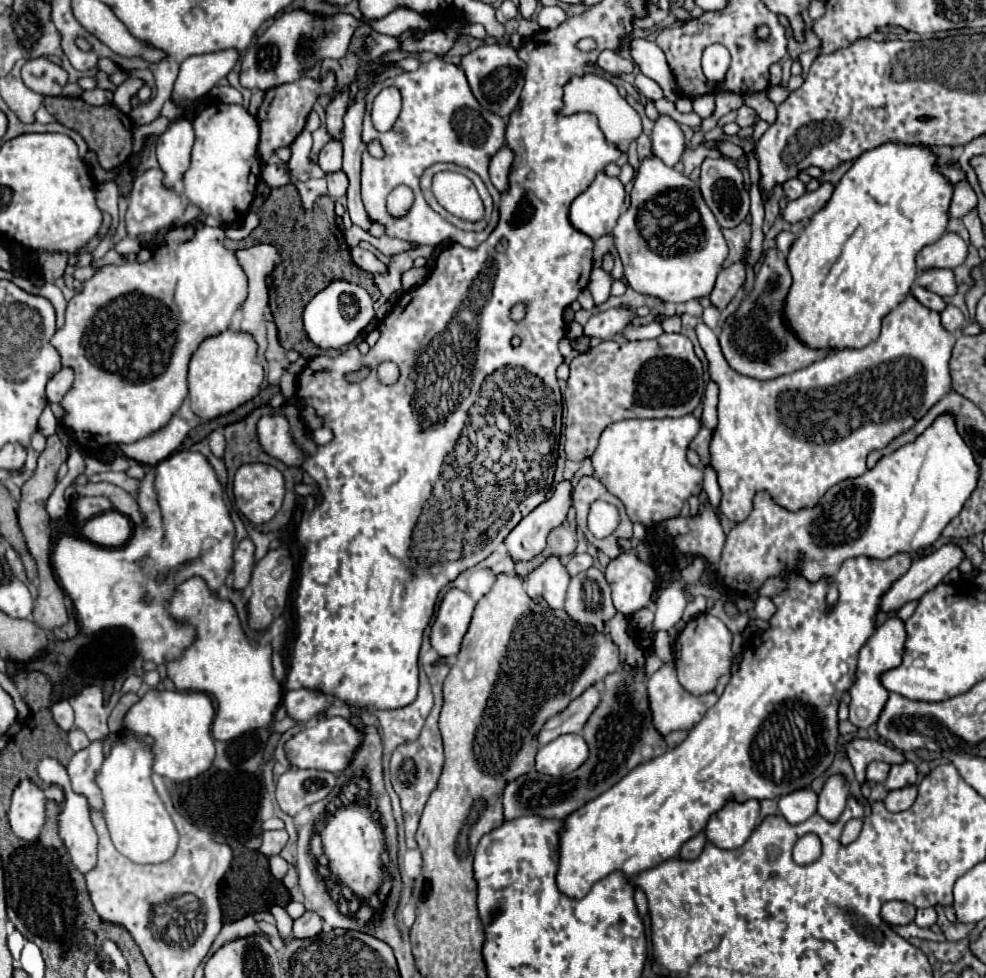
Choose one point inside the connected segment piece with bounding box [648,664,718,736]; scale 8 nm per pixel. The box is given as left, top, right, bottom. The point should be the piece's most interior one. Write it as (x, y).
(672, 708)

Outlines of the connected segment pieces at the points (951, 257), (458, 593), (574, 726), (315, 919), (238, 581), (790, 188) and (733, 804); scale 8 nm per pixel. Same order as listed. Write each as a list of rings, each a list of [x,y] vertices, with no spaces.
[[[948,232],[938,242],[918,252],[916,266],[918,266],[918,272],[924,272],[928,268],[956,268],[964,264],[966,256],[968,256],[966,242],[958,234]]]
[[[458,588],[446,592],[430,630],[430,644],[442,658],[452,658],[460,652],[474,606],[476,602],[466,592]]]
[[[592,686],[584,694],[580,694],[576,700],[572,700],[566,710],[558,712],[542,726],[542,730],[538,734],[538,744],[544,746],[544,744],[552,742],[554,738],[558,738],[560,734],[582,732],[592,710],[596,710],[598,704],[600,704],[600,692],[596,686]]]
[[[304,912],[298,920],[294,920],[294,938],[310,938],[320,934],[322,918],[316,912]]]
[[[244,538],[236,552],[234,552],[234,588],[244,590],[250,584],[250,576],[252,576],[252,568],[254,568],[254,542],[250,538]]]
[[[798,178],[784,182],[782,188],[784,188],[784,194],[788,196],[788,200],[796,200],[796,198],[800,198],[800,196],[806,194],[806,186],[804,186],[804,182],[800,182]]]
[[[728,800],[722,810],[710,816],[706,824],[706,836],[712,844],[724,850],[742,846],[756,824],[760,822],[760,802]]]

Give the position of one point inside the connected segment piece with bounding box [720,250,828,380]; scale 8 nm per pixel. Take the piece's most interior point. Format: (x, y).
(756, 342)

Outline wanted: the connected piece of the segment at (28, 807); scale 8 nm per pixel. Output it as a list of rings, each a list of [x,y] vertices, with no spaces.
[[[24,780],[18,784],[18,788],[12,794],[12,806],[10,806],[10,826],[14,830],[16,836],[24,838],[24,840],[36,840],[42,826],[44,826],[44,808],[46,808],[46,800],[56,800],[62,802],[64,800],[64,792],[60,786],[52,786],[52,788],[38,788],[34,782]]]

